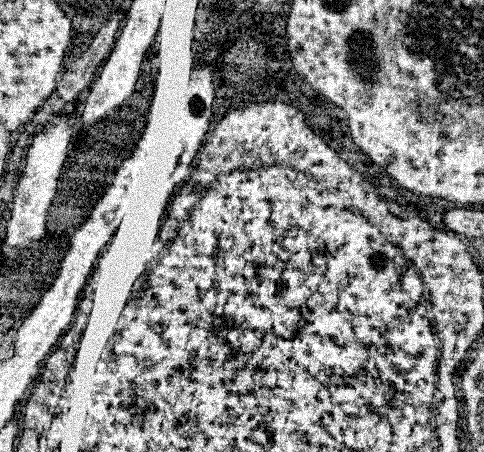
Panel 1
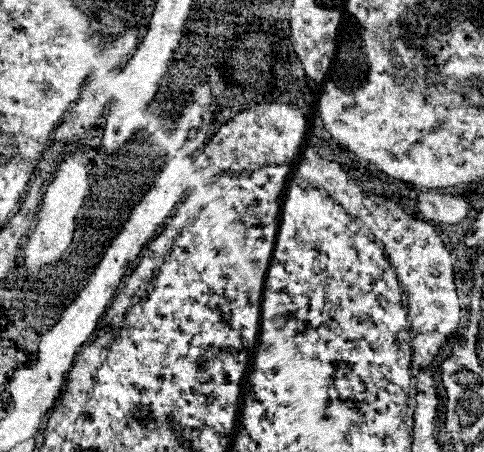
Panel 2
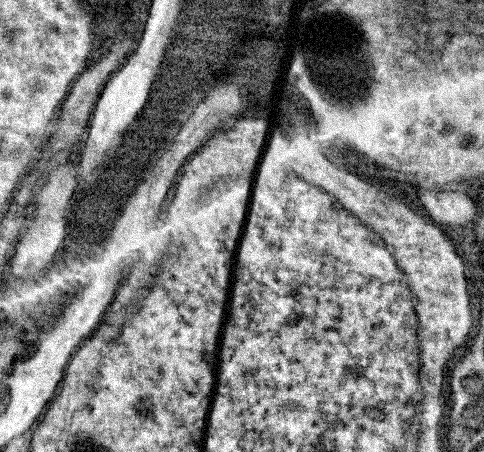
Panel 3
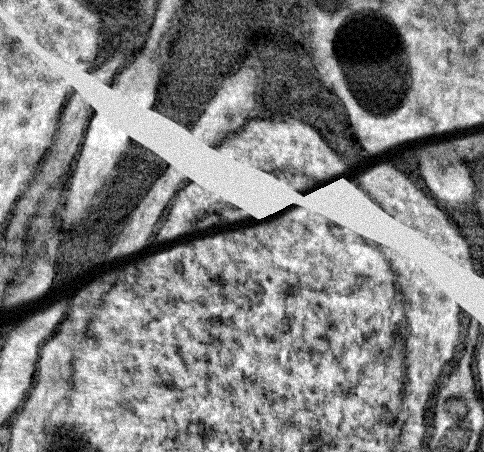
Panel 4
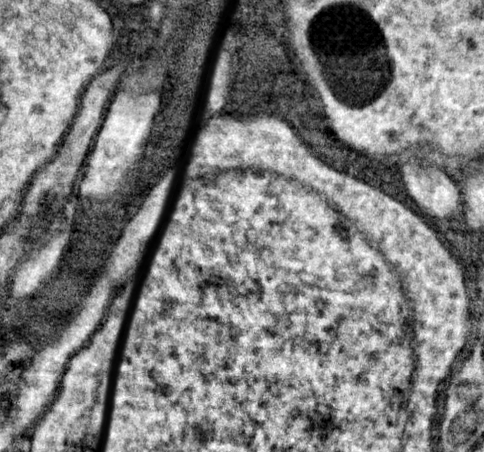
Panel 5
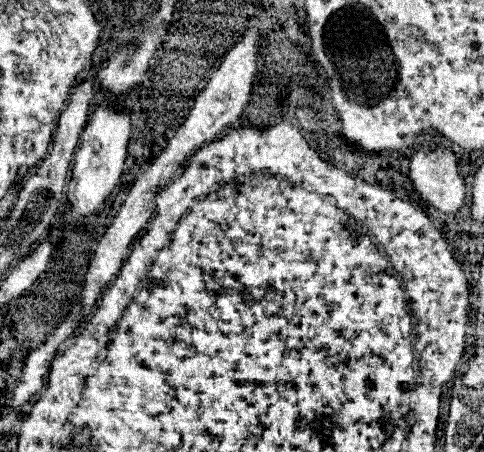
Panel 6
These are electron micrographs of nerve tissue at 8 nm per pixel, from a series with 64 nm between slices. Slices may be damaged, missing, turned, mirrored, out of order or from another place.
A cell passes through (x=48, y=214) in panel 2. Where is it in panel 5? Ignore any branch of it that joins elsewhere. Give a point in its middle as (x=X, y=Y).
(x=40, y=266)

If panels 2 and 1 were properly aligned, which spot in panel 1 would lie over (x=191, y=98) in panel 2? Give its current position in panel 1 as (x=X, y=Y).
(x=190, y=100)

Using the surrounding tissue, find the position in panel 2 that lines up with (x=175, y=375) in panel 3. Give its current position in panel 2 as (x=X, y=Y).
(x=173, y=382)

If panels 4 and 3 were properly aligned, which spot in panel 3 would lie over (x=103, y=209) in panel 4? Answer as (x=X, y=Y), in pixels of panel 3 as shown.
(x=111, y=182)

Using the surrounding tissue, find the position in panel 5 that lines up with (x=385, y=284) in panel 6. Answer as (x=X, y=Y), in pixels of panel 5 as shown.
(x=378, y=282)

